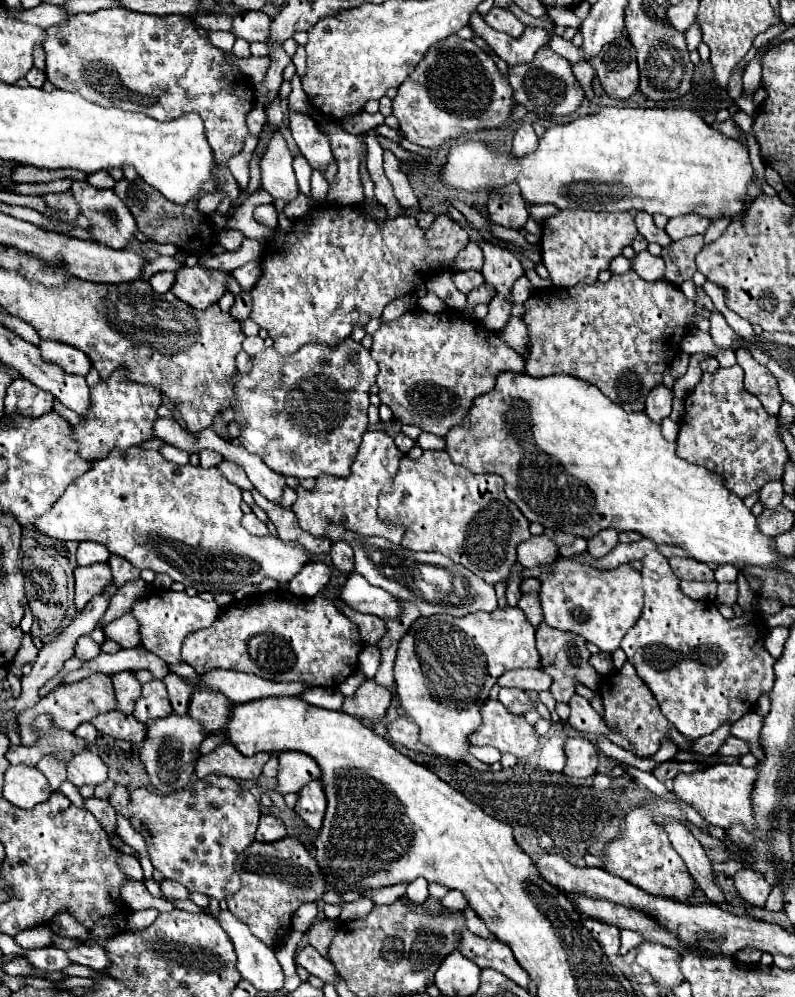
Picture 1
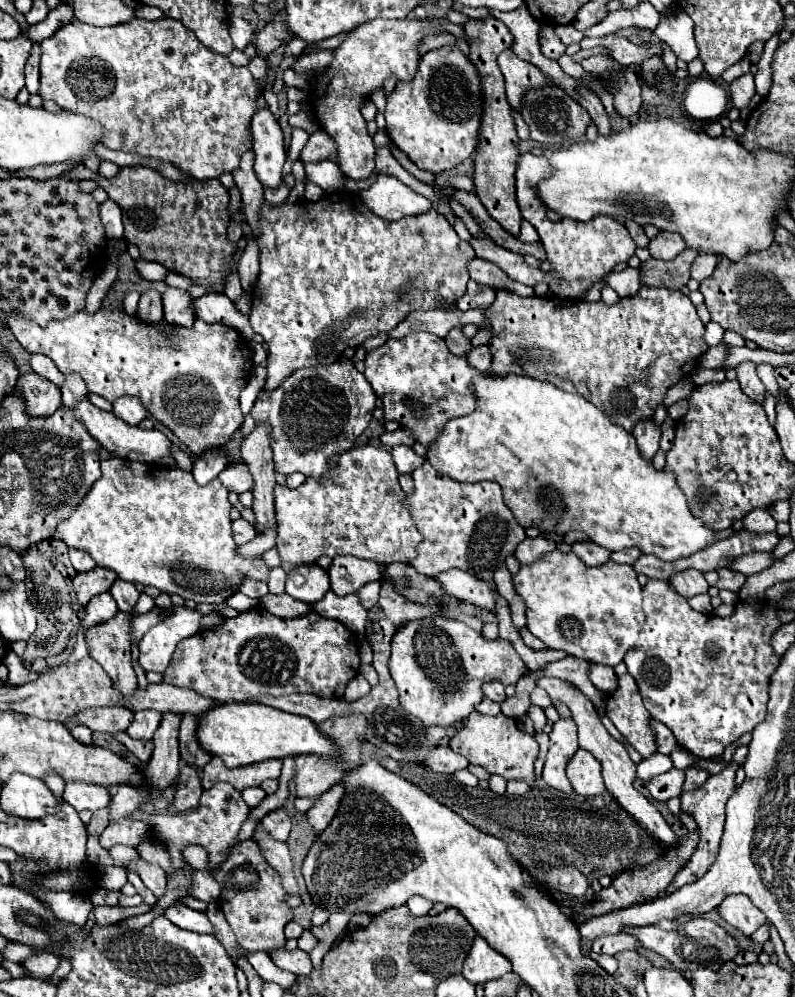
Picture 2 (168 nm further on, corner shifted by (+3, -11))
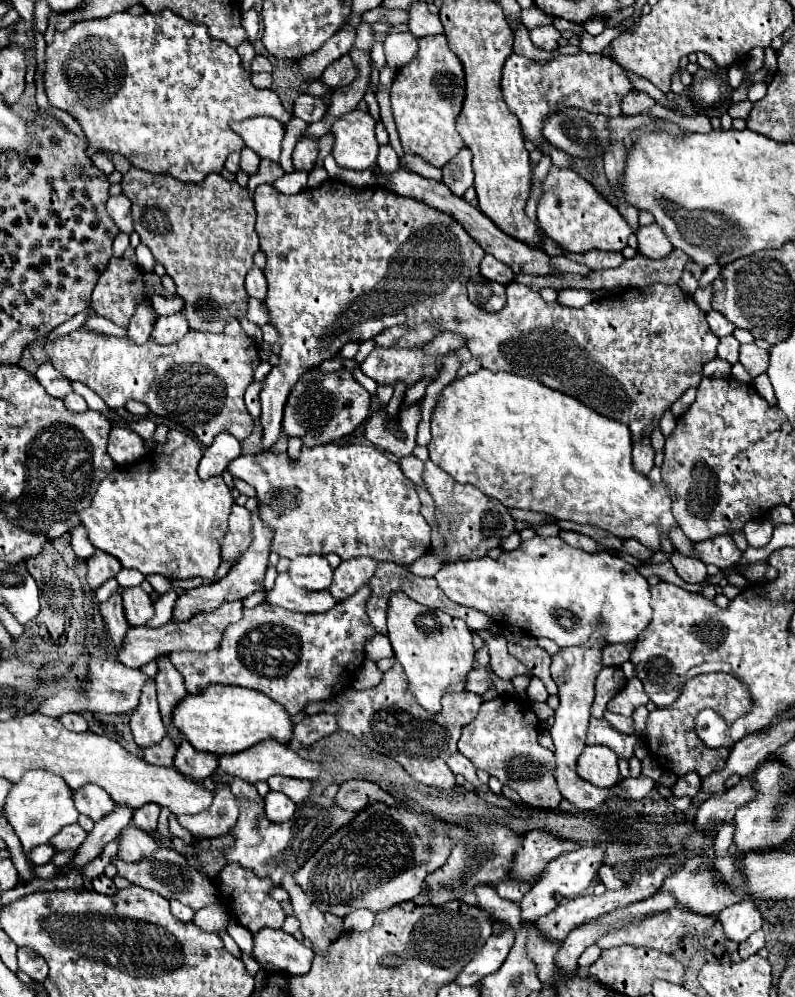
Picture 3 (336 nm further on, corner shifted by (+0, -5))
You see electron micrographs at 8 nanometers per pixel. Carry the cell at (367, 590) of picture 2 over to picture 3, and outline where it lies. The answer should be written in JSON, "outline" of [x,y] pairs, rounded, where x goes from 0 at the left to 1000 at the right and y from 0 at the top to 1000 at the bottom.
{"outline":[[[459,587],[444,599],[424,605],[419,611],[409,615],[384,617],[374,613],[361,613],[338,605],[326,605],[321,611],[308,611],[308,619],[283,631],[281,645],[275,651],[268,651],[263,655],[223,653],[223,655],[215,655],[213,661],[220,667],[220,671],[230,677],[235,695],[240,697],[253,695],[258,689],[270,687],[270,685],[301,687],[301,689],[333,695],[346,705],[356,707],[366,717],[374,717],[376,713],[381,713],[386,705],[419,701],[431,691],[442,689],[447,675],[459,661],[459,645],[462,641],[474,637],[459,613],[462,601],[464,601],[464,589]]]}

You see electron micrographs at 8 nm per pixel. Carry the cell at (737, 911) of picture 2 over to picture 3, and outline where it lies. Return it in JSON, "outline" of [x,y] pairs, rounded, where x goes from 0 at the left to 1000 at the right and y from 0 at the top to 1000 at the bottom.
{"outline":[[[947,904],[925,906],[904,916],[904,924],[909,928],[909,936],[917,944],[935,946],[945,936],[957,932],[960,922]]]}

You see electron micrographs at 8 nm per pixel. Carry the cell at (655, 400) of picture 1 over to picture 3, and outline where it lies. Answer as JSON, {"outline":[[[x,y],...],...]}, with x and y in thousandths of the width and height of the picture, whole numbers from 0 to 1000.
{"outline":[[[811,440],[809,444],[796,446],[796,470],[801,474],[816,476],[816,472],[821,470],[821,460],[824,460],[824,454],[819,450],[816,440]]]}

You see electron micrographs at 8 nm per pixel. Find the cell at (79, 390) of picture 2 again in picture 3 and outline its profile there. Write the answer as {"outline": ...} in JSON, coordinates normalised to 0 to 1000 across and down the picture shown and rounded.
{"outline":[[[87,394],[87,396],[79,400],[79,404],[82,404],[84,410],[89,410],[89,412],[94,412],[94,414],[109,412],[109,404],[107,404],[107,400],[104,400],[102,396],[97,396],[97,394]]]}

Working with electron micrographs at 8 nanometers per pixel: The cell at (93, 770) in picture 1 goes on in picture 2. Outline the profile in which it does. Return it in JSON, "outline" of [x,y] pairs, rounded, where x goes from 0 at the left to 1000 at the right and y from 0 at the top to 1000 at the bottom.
{"outline":[[[88,783],[83,785],[83,793],[78,799],[83,805],[88,805],[96,813],[103,811],[128,811],[138,805],[138,795],[133,789],[121,787],[121,785],[108,785],[108,783]]]}

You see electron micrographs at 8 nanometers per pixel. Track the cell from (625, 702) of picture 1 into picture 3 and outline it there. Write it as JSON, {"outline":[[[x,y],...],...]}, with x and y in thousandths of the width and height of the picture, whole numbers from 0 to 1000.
{"outline":[[[799,679],[799,681],[791,681],[786,691],[781,691],[781,695],[776,695],[766,705],[764,705],[764,711],[769,715],[776,715],[776,717],[794,717],[799,709],[804,707],[814,707],[816,699],[814,695],[809,693],[809,687],[806,683]]]}

